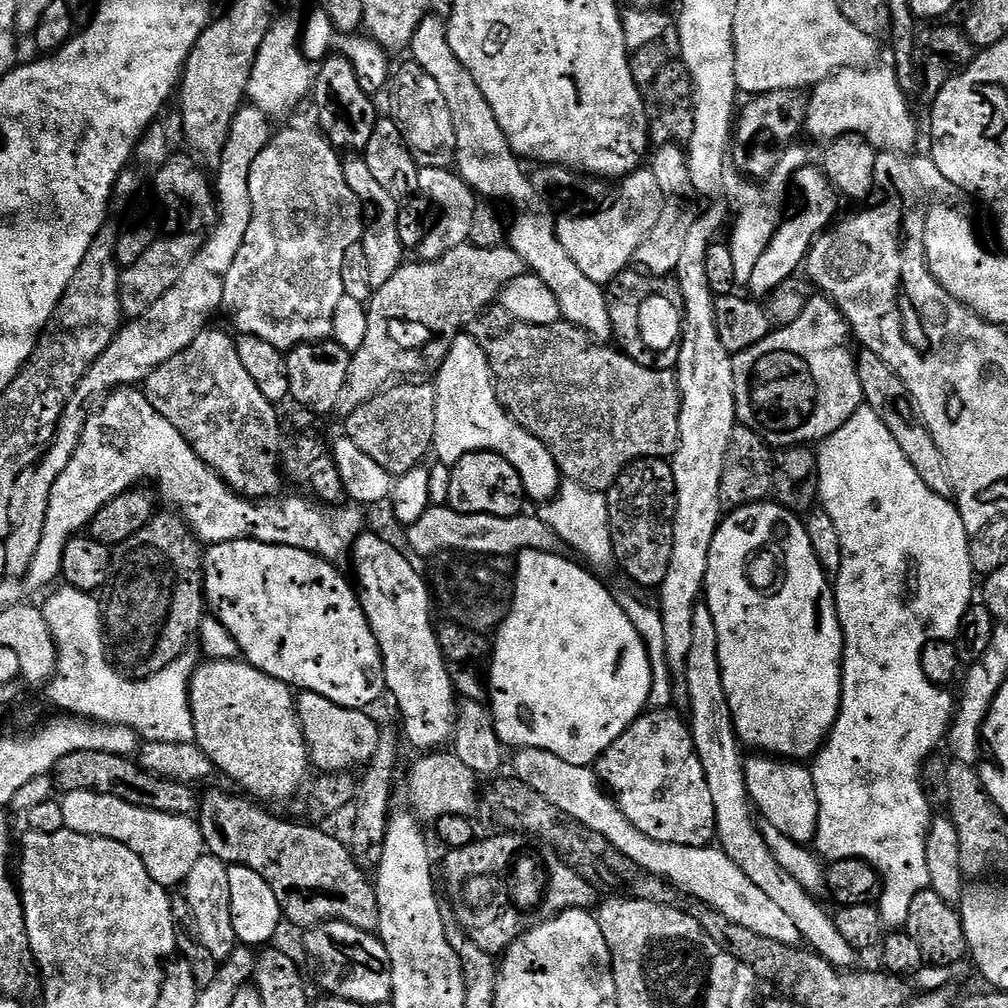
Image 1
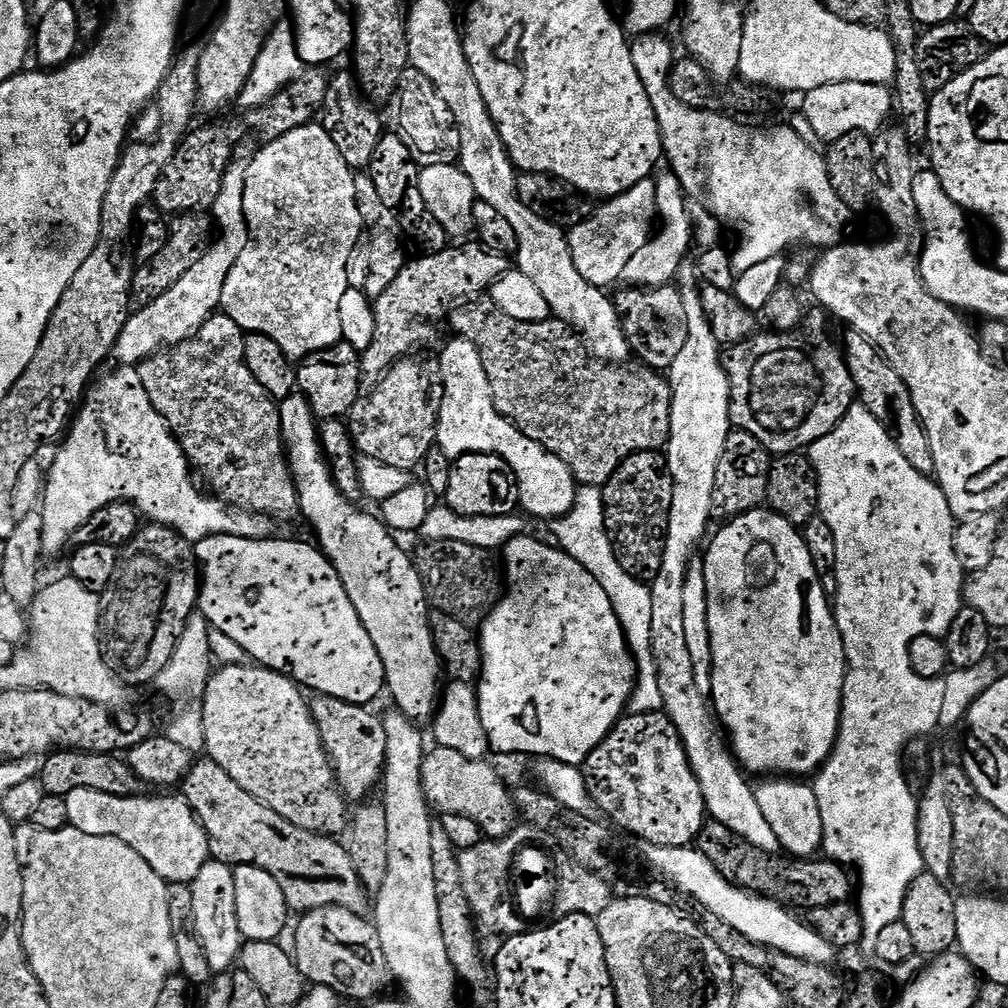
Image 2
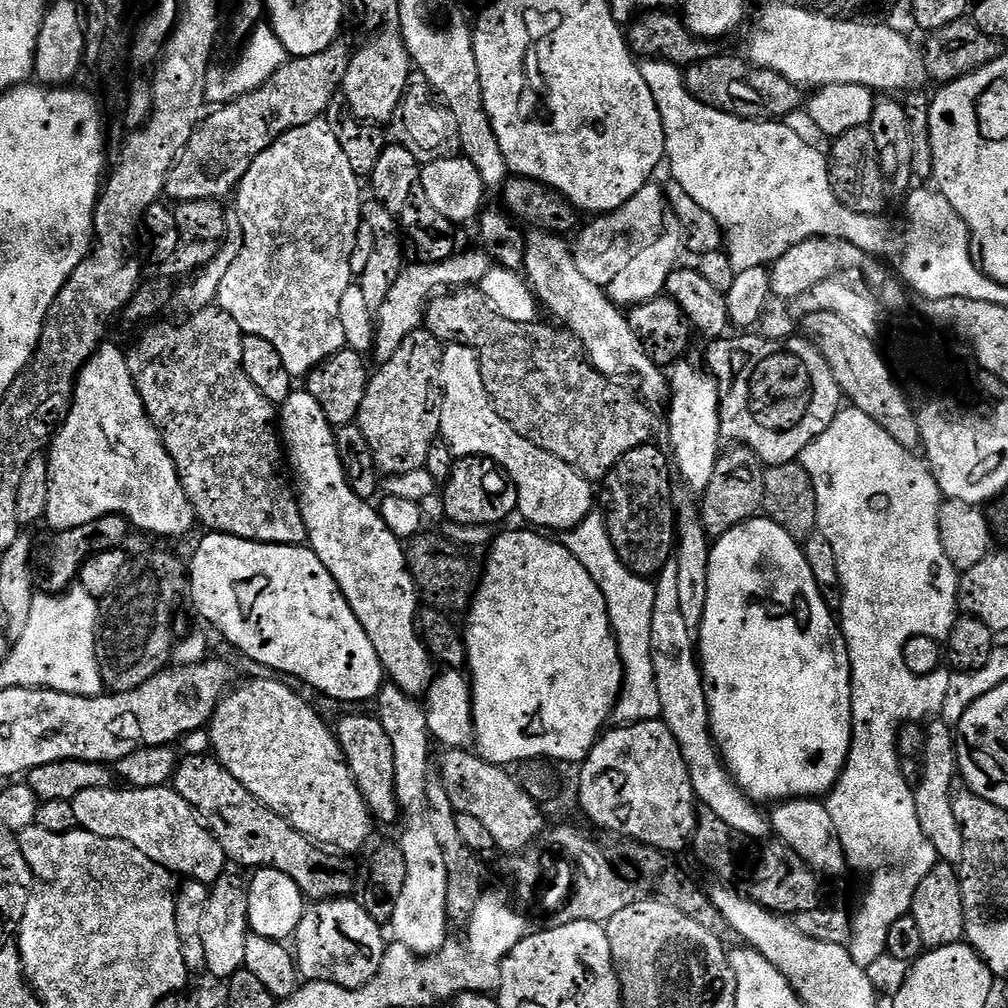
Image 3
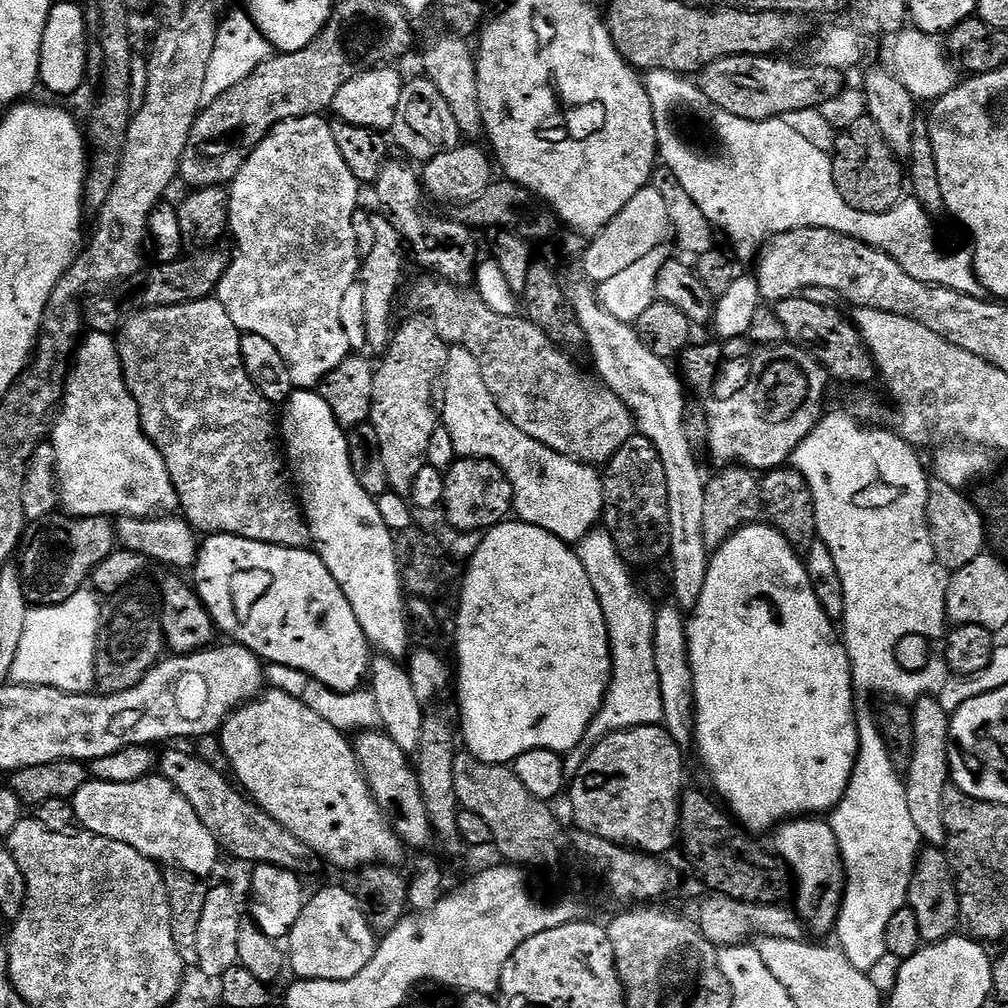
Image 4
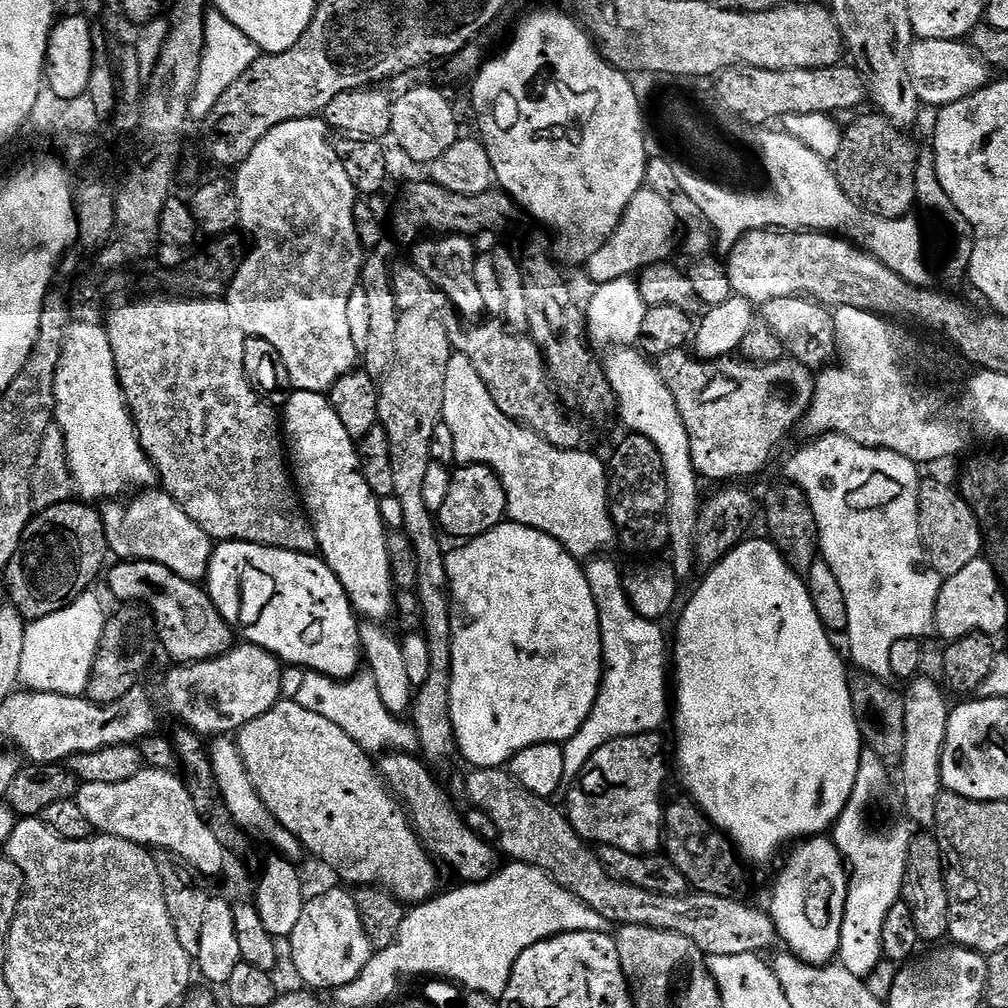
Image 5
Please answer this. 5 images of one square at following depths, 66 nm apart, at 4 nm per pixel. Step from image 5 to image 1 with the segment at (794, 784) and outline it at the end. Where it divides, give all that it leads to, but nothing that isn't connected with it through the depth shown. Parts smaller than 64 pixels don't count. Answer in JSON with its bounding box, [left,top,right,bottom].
[703,502,844,762]

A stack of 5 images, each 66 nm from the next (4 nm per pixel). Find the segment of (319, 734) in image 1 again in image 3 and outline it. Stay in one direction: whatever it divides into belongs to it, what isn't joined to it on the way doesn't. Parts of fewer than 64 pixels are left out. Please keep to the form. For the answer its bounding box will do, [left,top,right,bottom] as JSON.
[334,715,398,824]

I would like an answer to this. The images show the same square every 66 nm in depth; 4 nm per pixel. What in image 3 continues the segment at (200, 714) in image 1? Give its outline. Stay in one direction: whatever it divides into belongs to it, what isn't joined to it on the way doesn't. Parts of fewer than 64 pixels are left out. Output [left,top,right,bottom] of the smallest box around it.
[210,678,374,854]

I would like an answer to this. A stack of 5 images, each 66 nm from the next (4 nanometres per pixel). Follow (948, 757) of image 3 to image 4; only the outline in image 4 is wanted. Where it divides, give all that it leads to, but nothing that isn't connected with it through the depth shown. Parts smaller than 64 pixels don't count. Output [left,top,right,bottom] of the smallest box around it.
[906,698,952,846]

